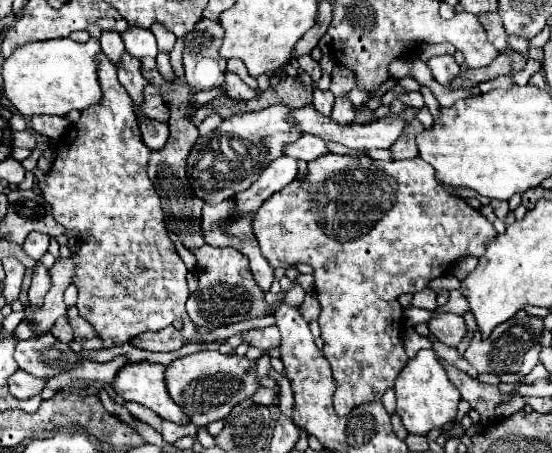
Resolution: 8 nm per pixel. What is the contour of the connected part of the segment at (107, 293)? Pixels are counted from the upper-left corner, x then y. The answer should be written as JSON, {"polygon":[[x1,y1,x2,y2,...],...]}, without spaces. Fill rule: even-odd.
{"polygon":[[103,53,97,55,97,77,103,91,101,101,95,107,81,111,81,119,67,129,65,139,59,143,57,157,53,167,47,171,45,181,37,183,43,199,53,209,55,221,77,231,81,237,81,245,73,253,77,263,73,283,79,289,79,315,93,325,105,349,129,343,129,339,145,331,161,331,175,319,183,321,182,337,191,339,198,326,192,323,185,311,185,301,189,297,185,281,187,267,173,251,173,243,165,231,159,195,155,193,153,183,147,179,147,161,151,151,141,141,131,97,117,81,115,65]]}

